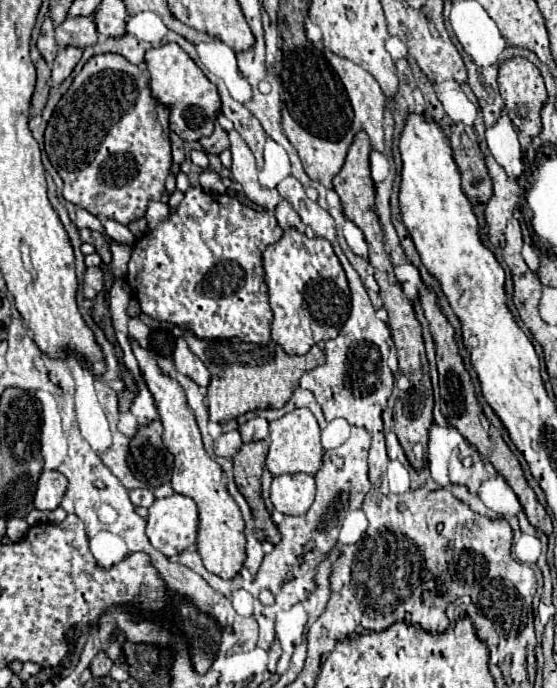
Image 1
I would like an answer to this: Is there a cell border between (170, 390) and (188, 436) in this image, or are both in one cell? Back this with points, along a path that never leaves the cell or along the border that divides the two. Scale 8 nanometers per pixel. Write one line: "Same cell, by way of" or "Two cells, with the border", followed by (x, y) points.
Same cell, by way of (177, 413)

